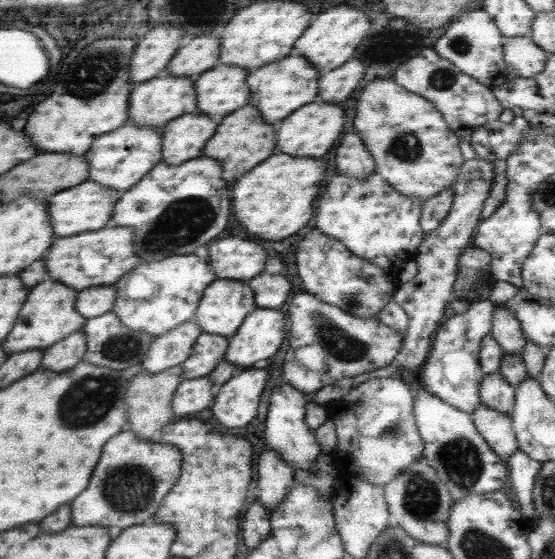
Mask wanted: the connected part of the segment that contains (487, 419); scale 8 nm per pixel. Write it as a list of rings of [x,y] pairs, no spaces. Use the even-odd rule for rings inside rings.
[[[477,405],[471,413],[472,422],[481,435],[481,439],[501,460],[507,460],[511,454],[518,450],[517,439],[513,433],[511,415],[497,413],[485,405]]]

